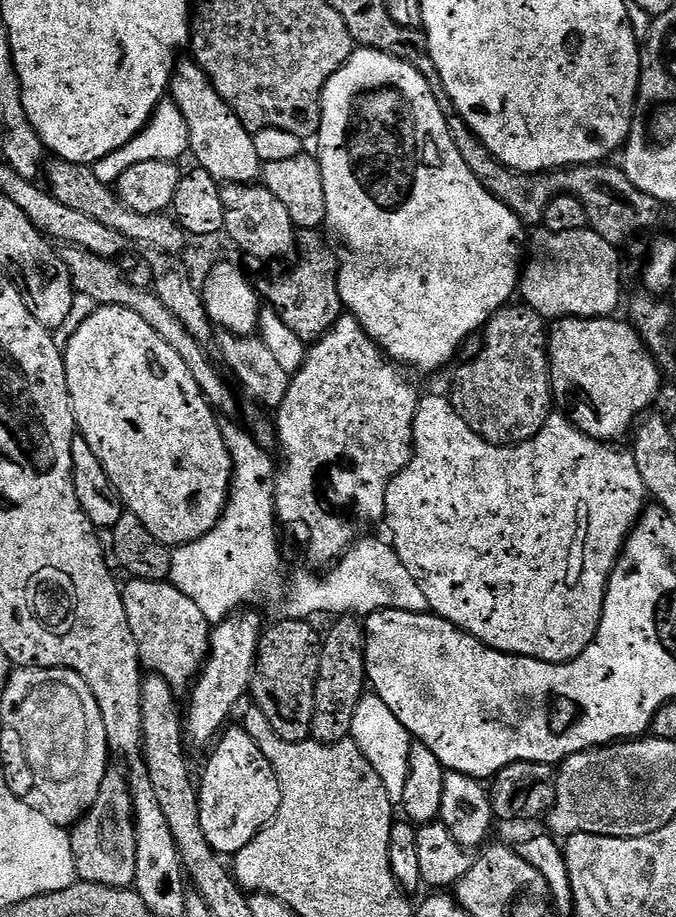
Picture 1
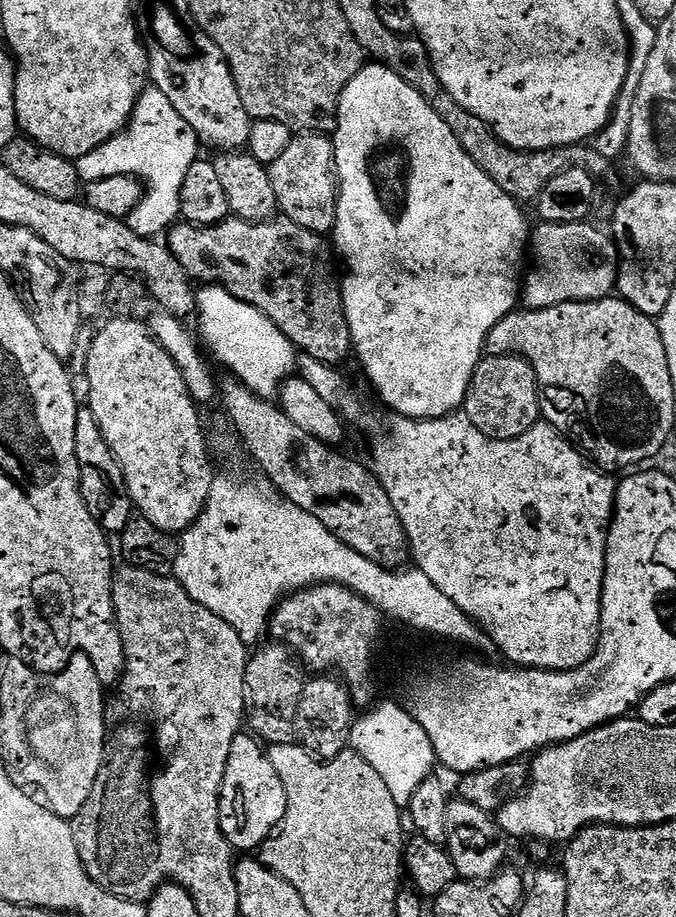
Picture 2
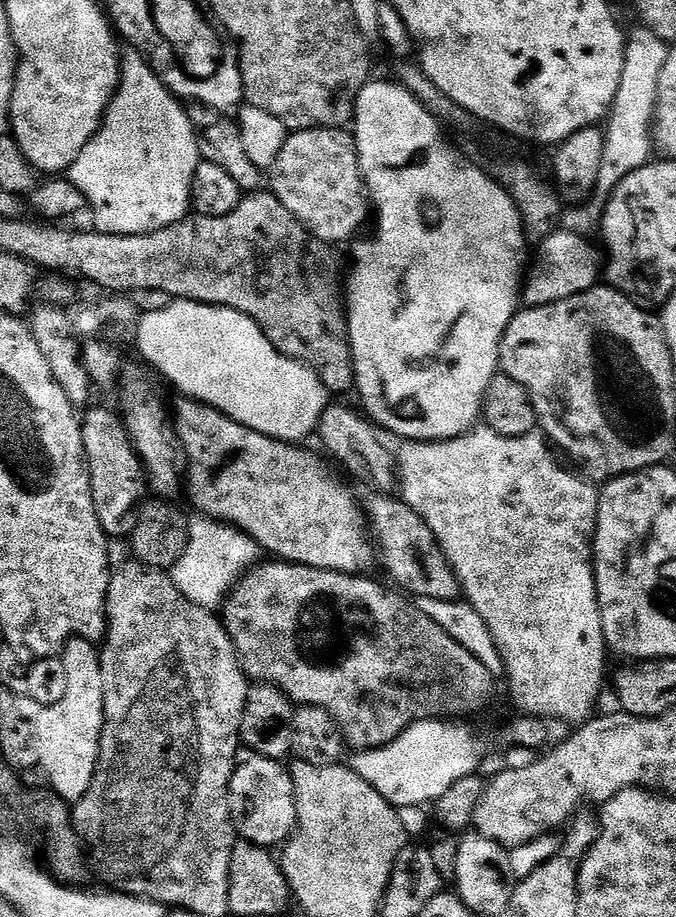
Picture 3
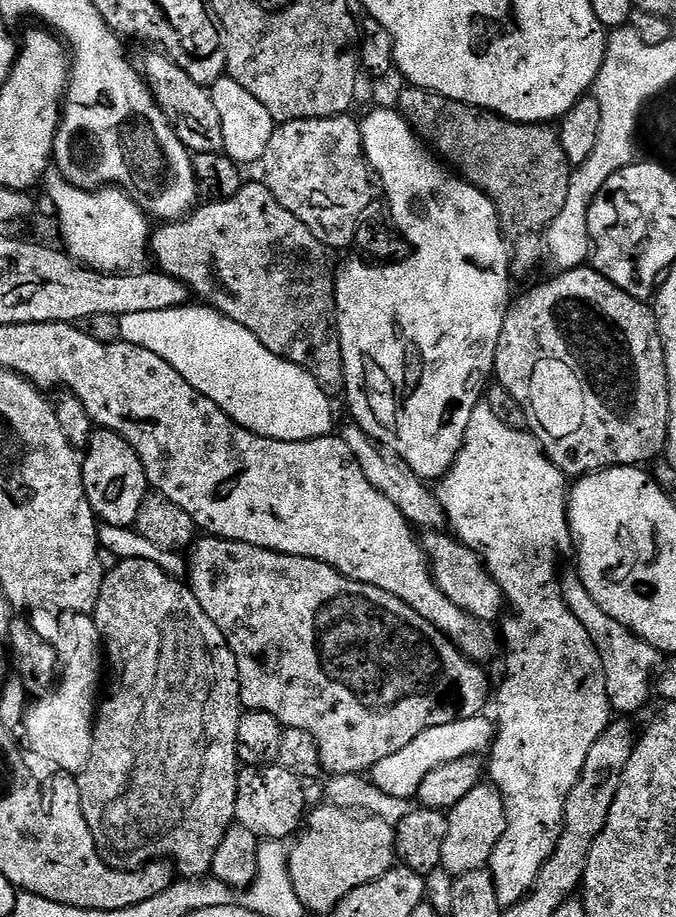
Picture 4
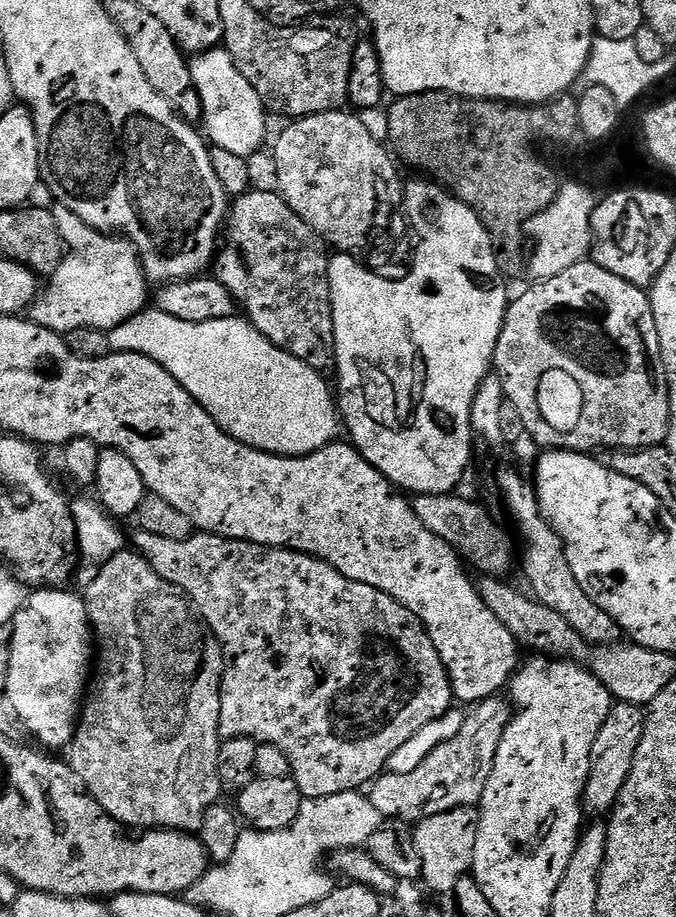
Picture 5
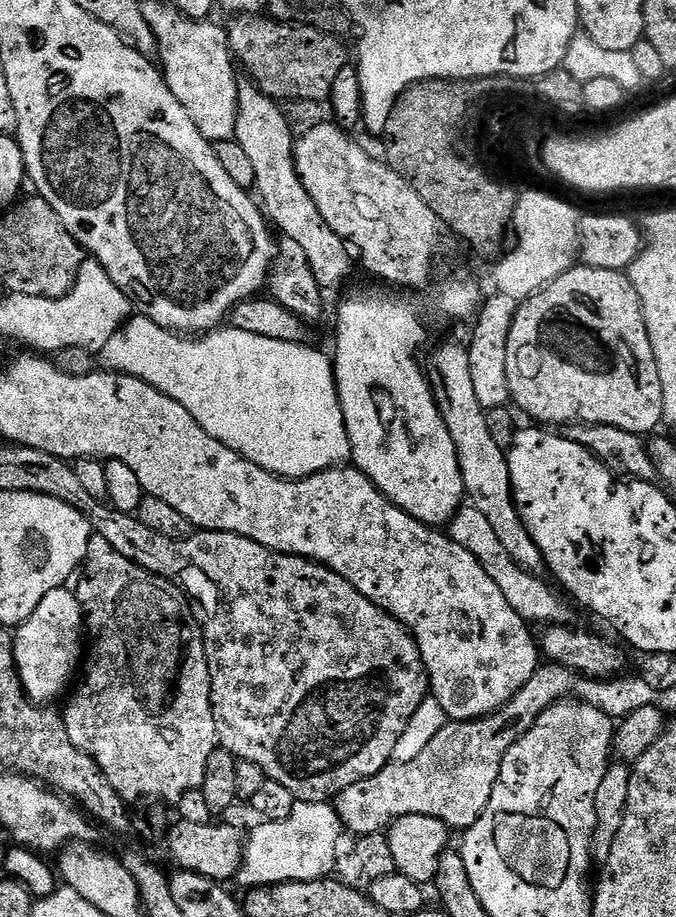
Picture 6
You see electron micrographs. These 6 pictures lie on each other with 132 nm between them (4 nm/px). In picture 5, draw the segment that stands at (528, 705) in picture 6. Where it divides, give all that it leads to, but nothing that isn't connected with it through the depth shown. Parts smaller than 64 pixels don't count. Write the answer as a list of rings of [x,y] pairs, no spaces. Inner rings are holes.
[[[494,695],[475,705],[465,715],[462,730],[450,742],[435,748],[426,762],[422,762],[422,766],[416,767],[410,774],[385,771],[371,785],[371,802],[385,821],[419,822],[455,808],[479,805],[498,754],[498,742],[502,742],[502,734],[514,715],[513,705],[507,699],[500,699],[504,698]]]

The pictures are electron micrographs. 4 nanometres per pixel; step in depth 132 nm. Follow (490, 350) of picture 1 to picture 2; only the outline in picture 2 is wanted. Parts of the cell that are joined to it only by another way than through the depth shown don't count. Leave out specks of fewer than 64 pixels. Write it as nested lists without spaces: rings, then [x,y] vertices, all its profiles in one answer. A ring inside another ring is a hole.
[[[511,354],[507,356],[485,355],[474,370],[474,378],[470,378],[462,412],[470,418],[470,422],[474,422],[474,426],[478,426],[478,430],[482,430],[482,434],[495,440],[513,440],[529,432],[541,419],[540,391],[530,362],[522,356]]]

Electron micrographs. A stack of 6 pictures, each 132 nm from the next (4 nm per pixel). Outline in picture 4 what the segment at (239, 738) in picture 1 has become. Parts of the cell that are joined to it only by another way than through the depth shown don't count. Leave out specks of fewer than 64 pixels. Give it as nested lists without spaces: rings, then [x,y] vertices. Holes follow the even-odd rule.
[[[248,766],[238,778],[238,798],[236,799],[235,823],[246,826],[250,834],[261,841],[287,841],[287,836],[295,837],[306,820],[304,808],[305,781],[290,770],[279,766]]]

